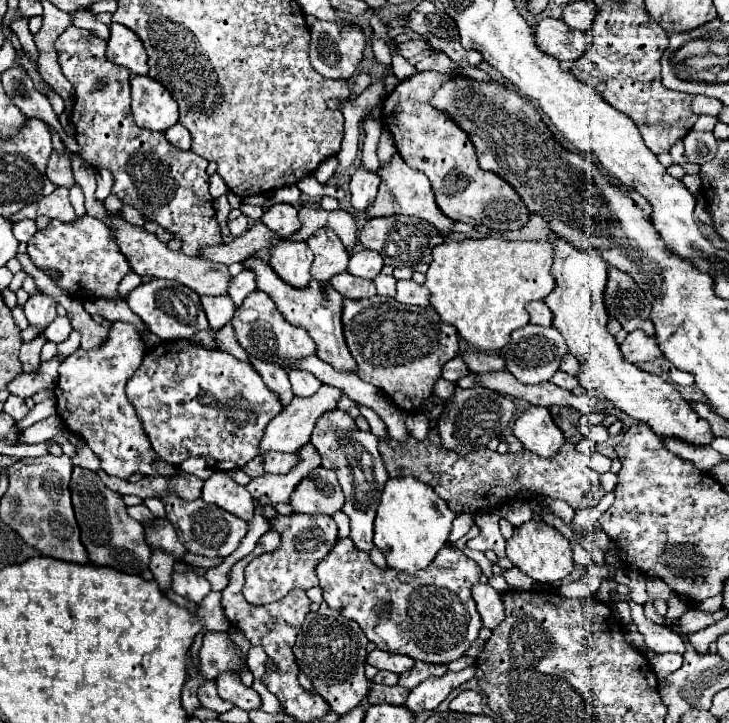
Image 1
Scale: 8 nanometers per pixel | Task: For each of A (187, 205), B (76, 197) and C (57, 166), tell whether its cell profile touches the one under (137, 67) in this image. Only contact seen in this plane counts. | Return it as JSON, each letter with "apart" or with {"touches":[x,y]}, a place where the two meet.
{"A":{"touches":[115,63]},"B":"apart","C":"apart"}

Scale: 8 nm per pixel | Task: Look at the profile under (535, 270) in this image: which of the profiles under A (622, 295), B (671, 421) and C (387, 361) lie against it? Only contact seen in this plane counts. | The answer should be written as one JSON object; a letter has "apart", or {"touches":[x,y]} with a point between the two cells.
{"A":"apart","B":{"touches":[550,271]},"C":{"touches":[443,320]}}

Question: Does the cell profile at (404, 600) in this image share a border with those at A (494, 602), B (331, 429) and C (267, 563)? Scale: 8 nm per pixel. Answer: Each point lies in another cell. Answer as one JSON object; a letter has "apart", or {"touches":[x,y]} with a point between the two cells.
{"A":{"touches":[475,603]},"B":{"touches":[357,546]},"C":{"touches":[321,560]}}

